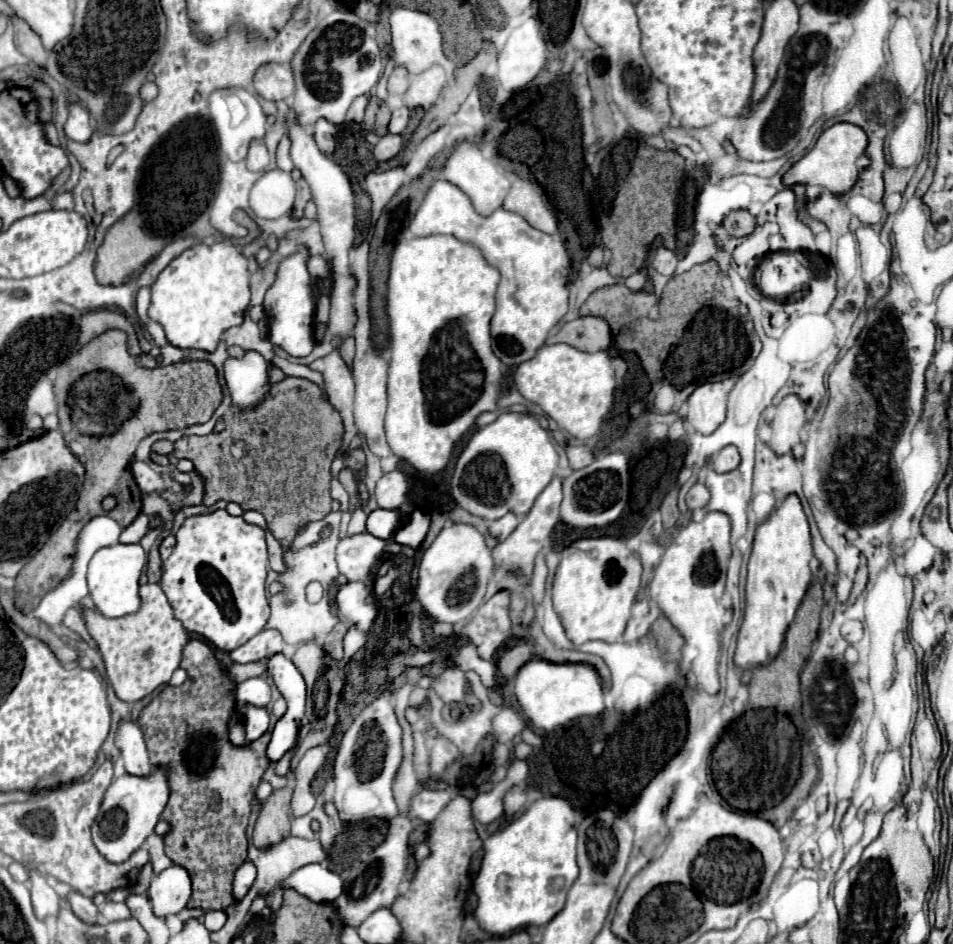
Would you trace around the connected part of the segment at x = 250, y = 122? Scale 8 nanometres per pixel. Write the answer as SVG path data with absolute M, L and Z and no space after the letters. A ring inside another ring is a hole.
M220 88L220 90L214 90L210 94L208 108L210 108L212 122L216 126L216 132L218 132L220 148L234 162L246 158L248 146L250 146L252 140L262 140L266 136L266 114L262 112L258 96L252 90L246 90L246 88Z

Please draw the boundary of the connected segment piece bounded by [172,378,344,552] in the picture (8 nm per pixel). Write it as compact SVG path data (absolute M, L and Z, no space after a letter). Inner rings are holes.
M284 378L282 382L272 384L268 398L254 412L240 412L236 408L224 414L226 428L218 434L206 436L184 436L174 442L174 456L188 458L194 464L194 470L204 480L204 498L206 506L216 504L218 500L236 502L242 510L258 510L266 522L268 530L282 544L282 550L290 550L294 536L302 526L312 520L322 520L330 512L330 464L342 446L342 418L338 410L328 402L326 392L304 378ZM244 440L248 444L248 454L244 458L234 458L230 448L234 442Z

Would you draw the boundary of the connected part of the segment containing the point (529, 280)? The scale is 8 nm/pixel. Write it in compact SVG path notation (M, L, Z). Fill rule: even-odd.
M436 180L412 218L410 232L414 236L450 234L462 242L474 244L486 262L498 268L502 278L496 292L496 312L490 320L490 336L494 354L506 366L518 366L532 358L566 314L570 256L564 242L532 228L518 214L498 208L490 216L480 216L458 186L448 180Z

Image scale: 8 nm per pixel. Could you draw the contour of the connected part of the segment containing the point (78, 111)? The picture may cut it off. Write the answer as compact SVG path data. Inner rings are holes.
M80 102L68 104L68 120L64 124L64 132L74 142L82 142L82 144L90 142L94 128L92 128L90 114L88 114L86 106L82 106Z

